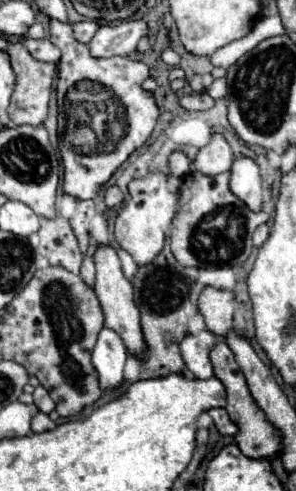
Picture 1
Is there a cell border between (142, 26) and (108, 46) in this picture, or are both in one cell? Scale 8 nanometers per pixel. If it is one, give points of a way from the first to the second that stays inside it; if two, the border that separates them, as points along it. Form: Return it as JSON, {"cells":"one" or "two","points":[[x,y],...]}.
{"cells":"one","points":[[118,48]]}

